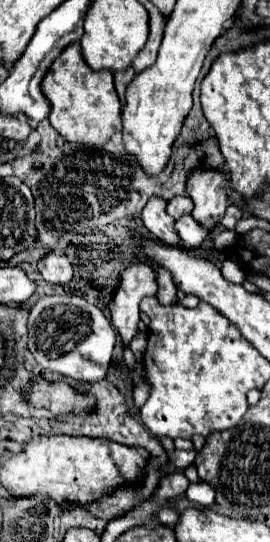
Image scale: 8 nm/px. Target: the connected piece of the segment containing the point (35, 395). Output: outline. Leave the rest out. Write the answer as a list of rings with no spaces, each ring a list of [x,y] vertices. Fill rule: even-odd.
[[[36,380],[32,386],[32,390],[28,390],[28,400],[34,406],[42,406],[52,410],[54,414],[84,414],[86,410],[94,408],[94,400],[84,396],[84,394],[76,394],[68,384],[64,382],[44,382],[44,380]]]

